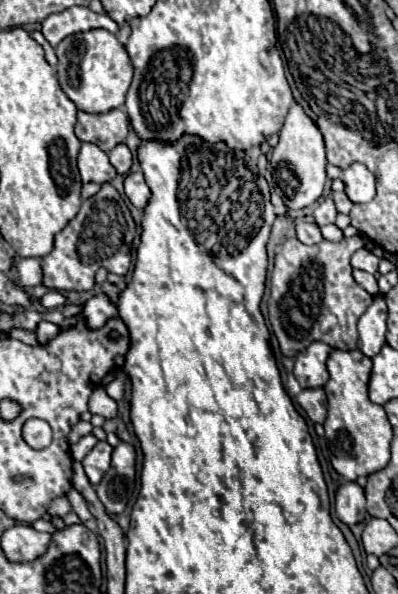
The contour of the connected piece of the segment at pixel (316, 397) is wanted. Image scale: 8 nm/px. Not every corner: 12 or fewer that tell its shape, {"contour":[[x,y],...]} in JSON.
{"contour":[[303,389],[297,403],[313,423],[327,415],[325,391]]}

